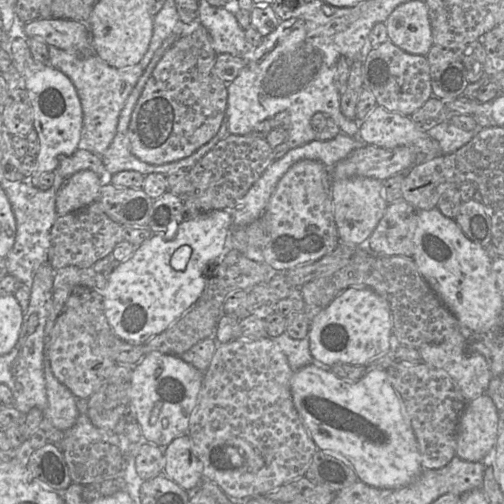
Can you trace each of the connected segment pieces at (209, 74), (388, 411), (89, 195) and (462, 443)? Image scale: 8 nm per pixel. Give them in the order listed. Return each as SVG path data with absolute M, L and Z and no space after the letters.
M198 23L187 25L195 25L194 32L188 34L187 36L189 37L179 39L166 50L164 55L161 57L161 59L155 66L154 70L152 71L149 79L147 80L131 115L131 120L128 128L131 152L141 161L151 165L162 165L166 163L171 163L190 156L200 147L208 143L218 133L220 126L225 118L227 108L227 96L228 96L227 84L223 82L216 74L215 71L216 53L211 46L209 34Z
M313 363L293 372L290 381L290 387L293 404L303 425L317 446L317 449L328 454L332 454L332 456L339 456L343 461L347 462L353 468L358 480L361 482L376 488L399 488L411 484L423 470L420 462L418 444L411 426L410 417L406 411L404 403L389 381L387 370L369 369L358 381L348 382L334 375L330 369L320 368Z
M82 170L66 179L56 196L56 212L63 216L81 210L96 201L101 178L91 170Z
M483 394L469 401L461 413L455 454L460 459L481 462L495 446L499 418L492 399Z

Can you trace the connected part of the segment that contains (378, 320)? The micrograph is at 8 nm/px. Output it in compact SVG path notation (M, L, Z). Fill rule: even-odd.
M356 285L343 290L310 322L307 338L312 357L325 366L365 366L390 350L391 334L392 319L387 297L381 297L365 285Z

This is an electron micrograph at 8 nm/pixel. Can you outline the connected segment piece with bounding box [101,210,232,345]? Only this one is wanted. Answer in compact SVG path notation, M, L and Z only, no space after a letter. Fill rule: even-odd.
M229 210L202 212L194 219L182 221L172 240L166 240L163 235L152 234L128 259L117 264L114 271L107 277L105 289L101 291L105 315L115 335L130 344L144 345L189 311L202 295L208 275L215 263L227 250L232 250L230 248L231 225L232 214Z

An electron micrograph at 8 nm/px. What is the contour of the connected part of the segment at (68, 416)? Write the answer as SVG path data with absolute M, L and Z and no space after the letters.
M44 356L44 359L48 398L45 416L55 428L66 431L72 428L78 419L76 397L53 375L48 356Z

